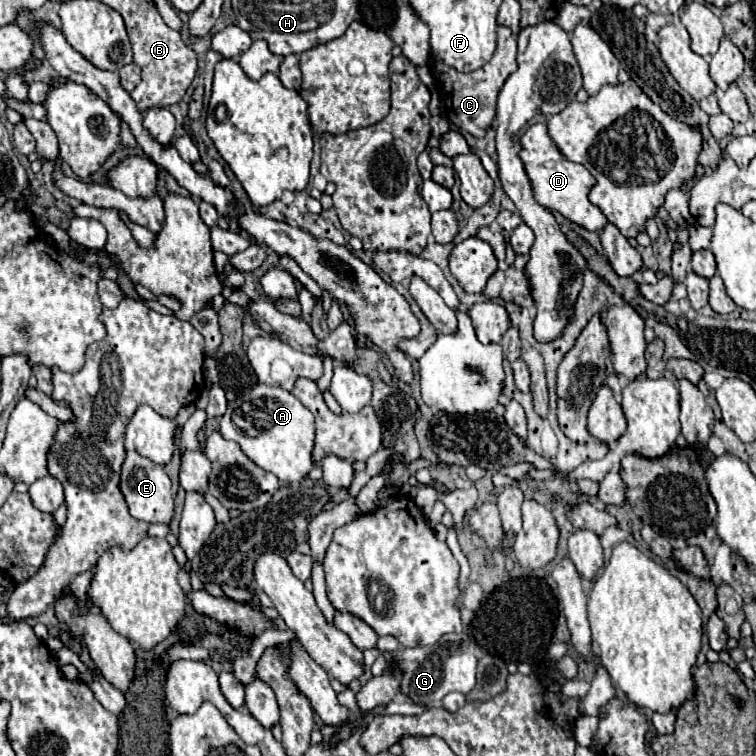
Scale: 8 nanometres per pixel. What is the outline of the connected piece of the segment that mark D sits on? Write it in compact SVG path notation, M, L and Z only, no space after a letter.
M534 123L528 127L528 131L520 137L518 141L520 145L520 159L524 163L526 175L532 183L532 191L534 191L534 199L544 205L546 209L558 211L562 213L566 219L570 219L572 223L582 225L588 231L600 231L606 225L606 217L604 213L590 203L588 193L592 189L592 185L596 183L596 179L592 177L592 173L578 163L568 161L556 147L556 143L550 139L548 129L544 123Z

